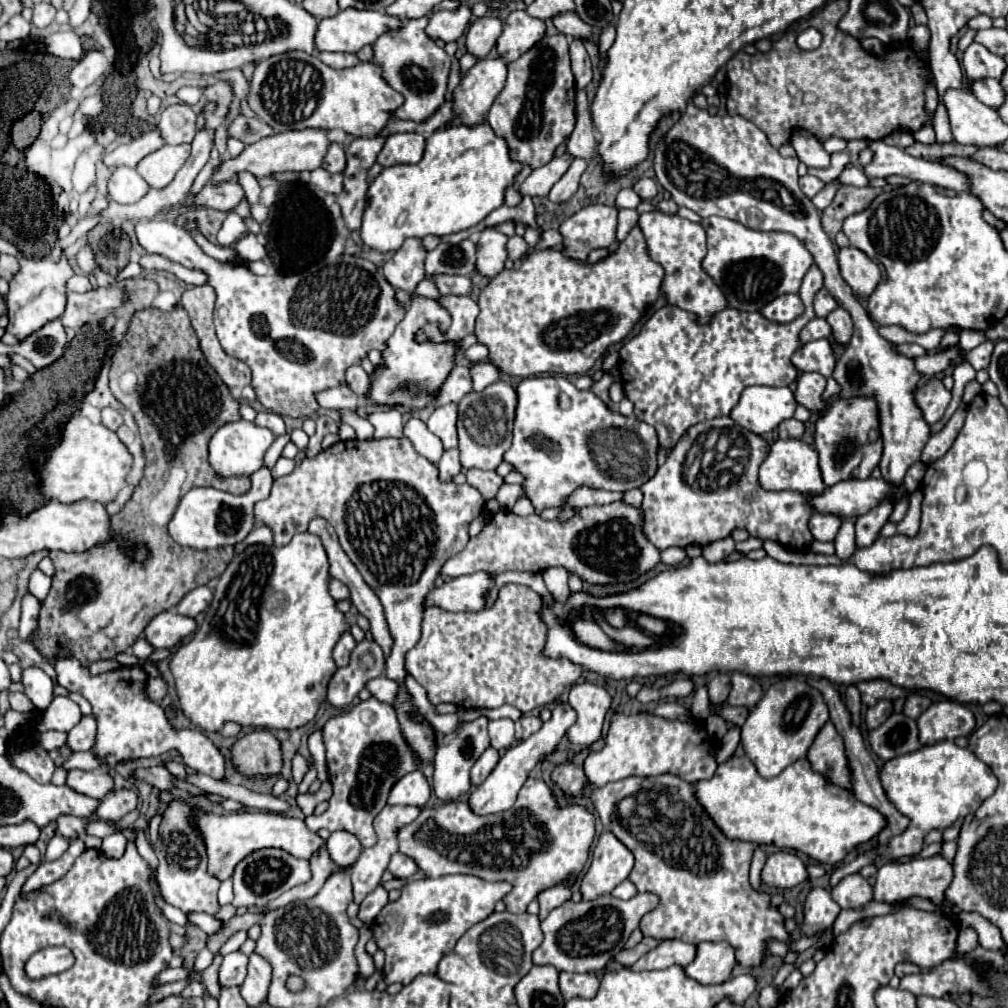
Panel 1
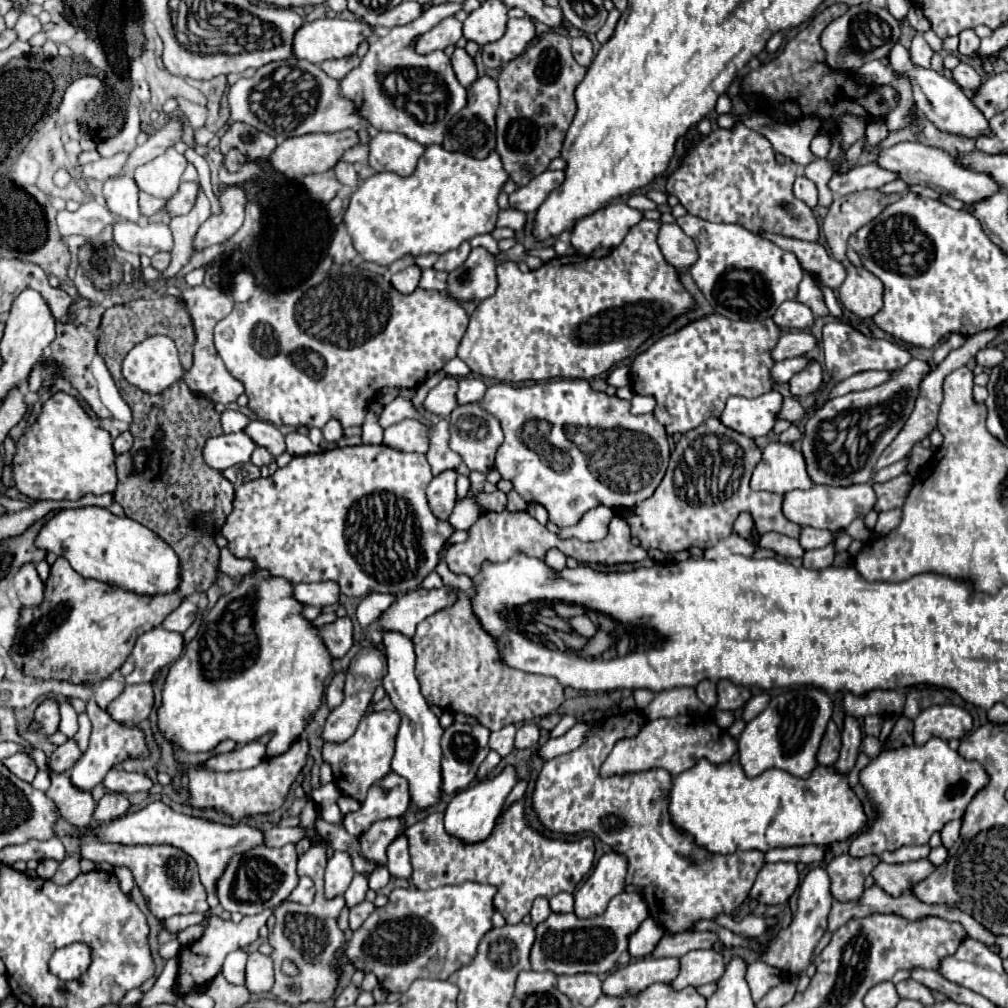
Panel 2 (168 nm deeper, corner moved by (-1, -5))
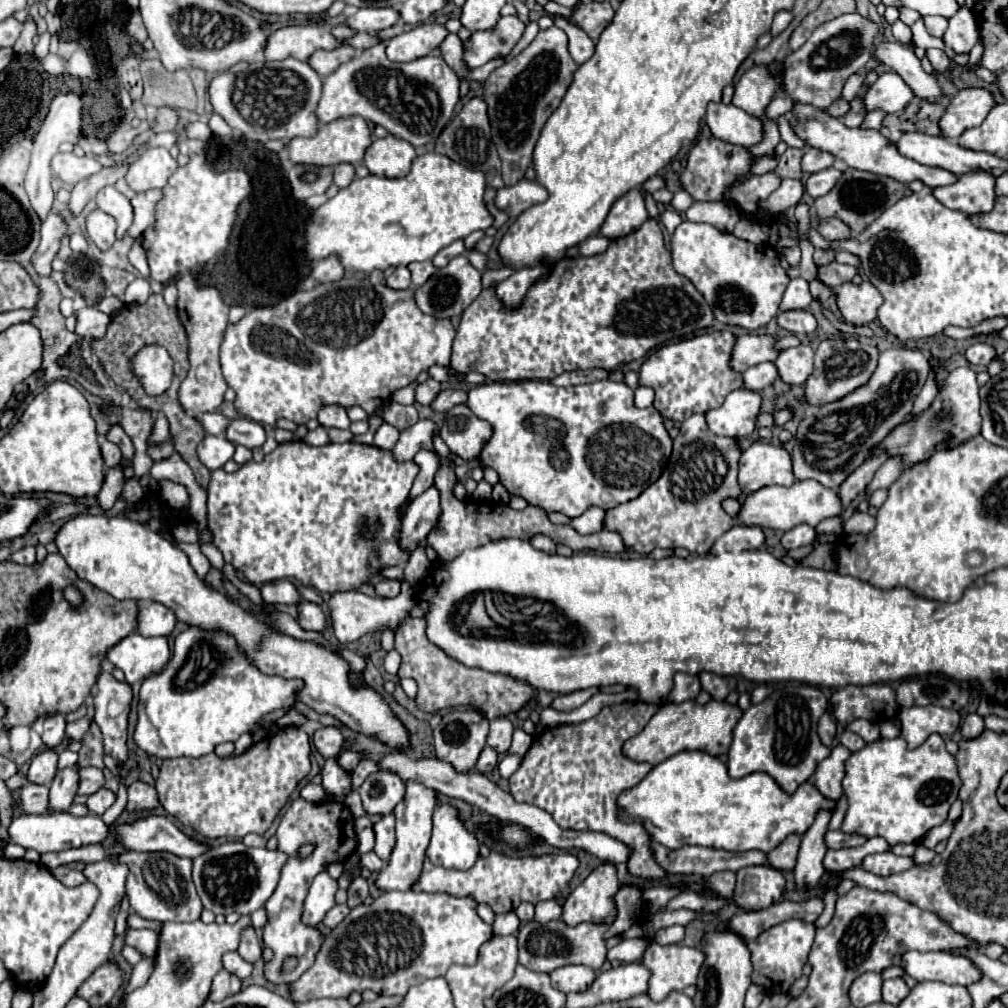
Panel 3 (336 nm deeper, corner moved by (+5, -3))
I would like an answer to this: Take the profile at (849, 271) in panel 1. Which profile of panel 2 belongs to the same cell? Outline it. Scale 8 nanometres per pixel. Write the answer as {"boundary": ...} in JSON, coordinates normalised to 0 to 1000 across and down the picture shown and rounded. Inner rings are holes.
{"boundary":[[[836,258],[840,276],[832,286],[832,298],[838,308],[852,315],[864,315],[876,306],[876,280],[858,264],[846,264]]]}

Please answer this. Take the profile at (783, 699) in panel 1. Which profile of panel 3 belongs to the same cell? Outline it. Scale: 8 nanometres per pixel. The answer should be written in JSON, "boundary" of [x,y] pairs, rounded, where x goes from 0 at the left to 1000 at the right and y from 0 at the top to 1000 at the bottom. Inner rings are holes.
{"boundary":[[[783,677],[771,683],[755,698],[747,698],[731,716],[727,724],[727,740],[723,742],[723,770],[737,772],[745,766],[763,768],[777,786],[787,788],[797,776],[801,776],[811,758],[824,746],[822,740],[814,738],[811,730],[811,714],[820,704],[816,687],[803,679]]]}

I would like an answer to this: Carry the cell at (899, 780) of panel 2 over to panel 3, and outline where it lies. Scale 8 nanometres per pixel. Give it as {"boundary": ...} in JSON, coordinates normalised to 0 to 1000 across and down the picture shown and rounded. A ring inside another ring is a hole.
{"boundary":[[[924,728],[912,742],[902,744],[898,734],[886,732],[886,734],[870,734],[864,738],[858,738],[858,742],[846,746],[842,754],[838,756],[838,770],[836,770],[836,786],[840,790],[840,806],[838,813],[834,817],[836,825],[850,825],[860,831],[874,829],[884,839],[888,837],[908,837],[916,833],[916,829],[926,821],[939,813],[939,806],[943,796],[947,796],[953,774],[949,768],[947,752],[938,744],[938,736],[932,728]]]}

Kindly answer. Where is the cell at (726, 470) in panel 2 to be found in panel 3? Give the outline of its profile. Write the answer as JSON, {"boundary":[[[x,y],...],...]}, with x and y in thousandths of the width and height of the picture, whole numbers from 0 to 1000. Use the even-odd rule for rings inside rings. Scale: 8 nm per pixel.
{"boundary":[[[688,411],[686,415],[682,415],[676,421],[674,433],[668,437],[668,450],[664,454],[664,460],[660,464],[660,468],[656,470],[656,474],[646,480],[640,488],[636,488],[636,492],[632,492],[632,496],[624,496],[624,500],[614,500],[612,504],[606,504],[600,508],[600,526],[612,528],[618,536],[618,540],[634,550],[644,550],[650,544],[682,544],[688,550],[699,552],[705,542],[709,540],[709,536],[719,530],[725,524],[725,512],[715,504],[715,498],[719,494],[731,494],[735,490],[735,484],[731,480],[731,456],[735,452],[733,442],[729,440],[727,435],[717,435],[717,433],[709,433],[699,419],[697,411]],[[707,450],[717,452],[719,460],[721,460],[721,470],[713,472],[707,460]]]}

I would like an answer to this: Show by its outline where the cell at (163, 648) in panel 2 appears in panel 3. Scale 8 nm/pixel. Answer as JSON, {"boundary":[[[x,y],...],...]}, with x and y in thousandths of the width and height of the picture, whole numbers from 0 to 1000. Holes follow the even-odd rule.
{"boundary":[[[136,627],[124,631],[106,647],[106,655],[122,665],[126,679],[134,679],[160,667],[168,657],[168,651],[166,633],[144,633]]]}

